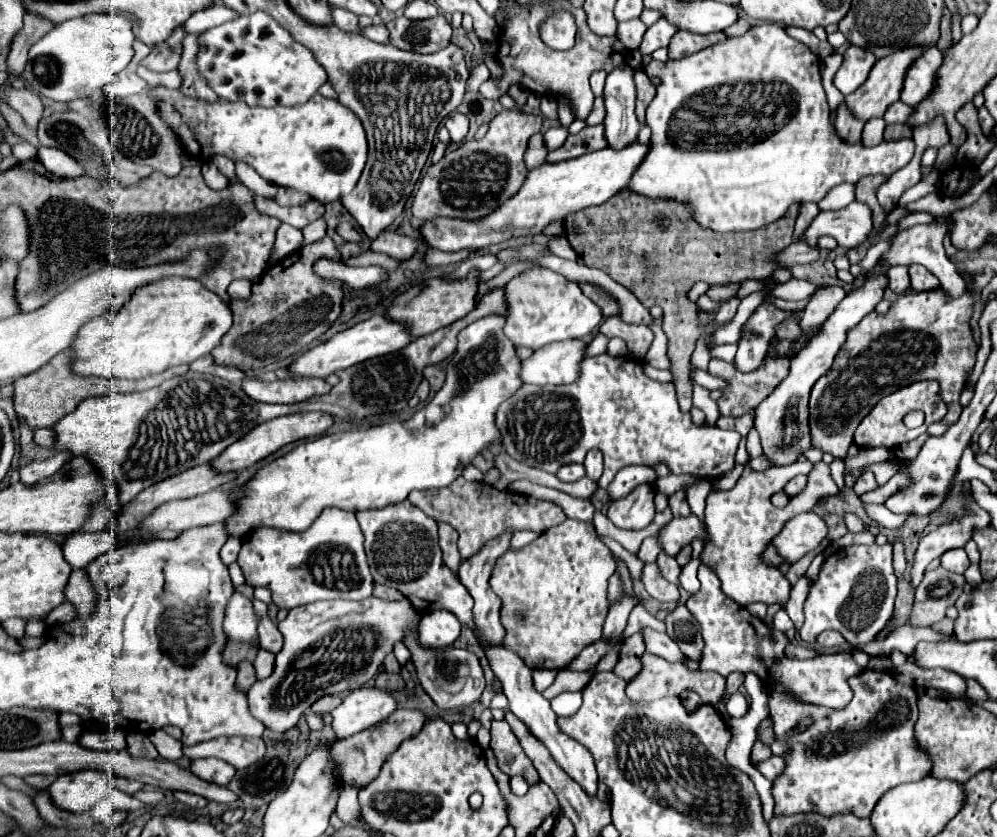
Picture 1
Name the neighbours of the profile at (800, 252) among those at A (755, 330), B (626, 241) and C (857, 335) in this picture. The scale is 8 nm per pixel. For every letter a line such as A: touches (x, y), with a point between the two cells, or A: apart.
A: apart
B: touches (778, 252)
C: apart

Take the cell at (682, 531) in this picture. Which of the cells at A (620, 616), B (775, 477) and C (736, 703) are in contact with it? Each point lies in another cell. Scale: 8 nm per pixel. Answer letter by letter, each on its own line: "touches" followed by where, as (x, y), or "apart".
A: apart
B: touches (705, 530)
C: apart

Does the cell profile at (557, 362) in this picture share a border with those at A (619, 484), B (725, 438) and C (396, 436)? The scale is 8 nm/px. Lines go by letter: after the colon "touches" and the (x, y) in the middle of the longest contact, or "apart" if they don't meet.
A: apart
B: touches (558, 384)
C: touches (520, 372)

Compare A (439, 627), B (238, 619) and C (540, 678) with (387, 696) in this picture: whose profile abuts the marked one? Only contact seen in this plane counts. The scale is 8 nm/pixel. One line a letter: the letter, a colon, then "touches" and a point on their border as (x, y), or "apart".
A: apart
B: apart
C: apart

